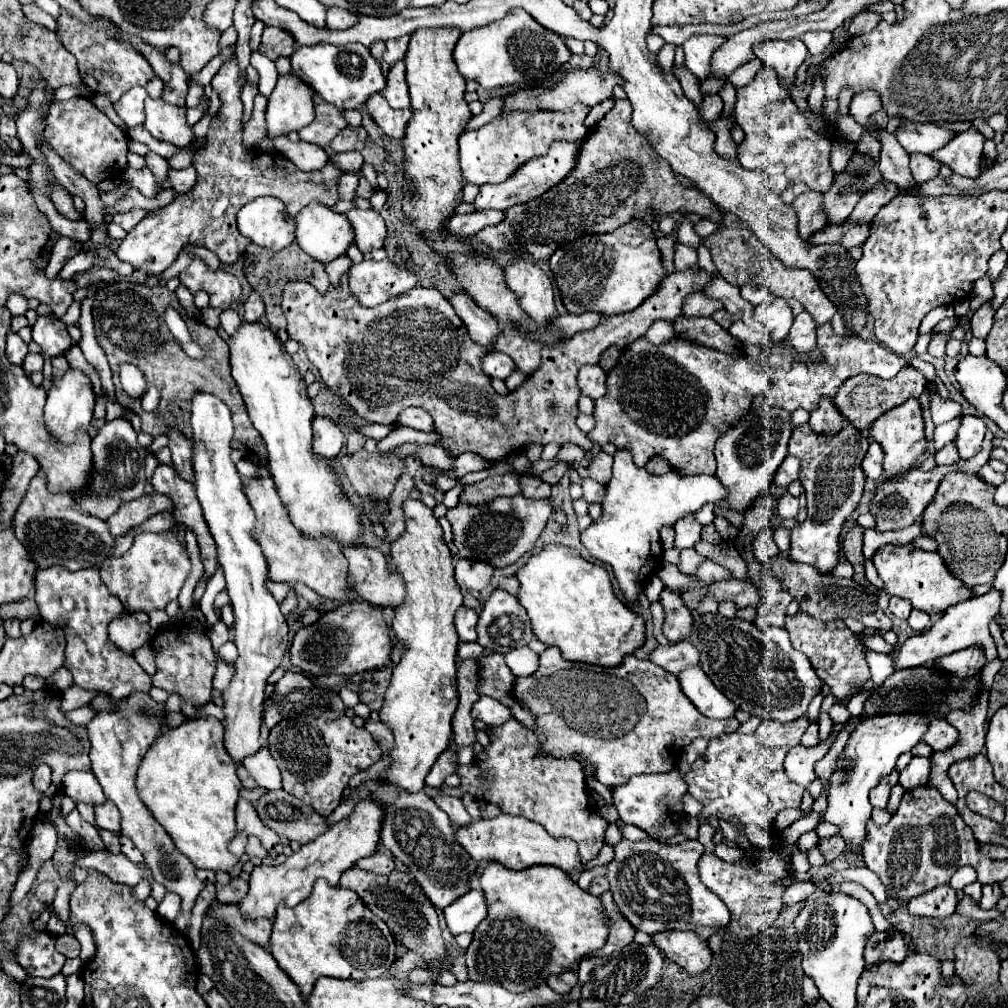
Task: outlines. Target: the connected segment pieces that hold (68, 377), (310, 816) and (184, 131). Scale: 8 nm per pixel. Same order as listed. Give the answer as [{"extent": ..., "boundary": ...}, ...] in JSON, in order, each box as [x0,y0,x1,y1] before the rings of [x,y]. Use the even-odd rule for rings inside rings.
[{"extent":[44,368,96,444],"boundary":[[[68,368],[64,376],[52,378],[52,388],[48,392],[48,400],[44,406],[44,420],[52,436],[56,436],[62,444],[72,444],[76,428],[90,424],[92,412],[94,412],[94,400],[96,400],[96,394],[90,386],[90,378],[84,372]]]},{"extent":[256,790,328,844],"boundary":[[[284,790],[266,792],[256,802],[256,812],[264,826],[274,830],[278,836],[286,836],[300,844],[312,842],[328,828],[324,824],[324,816],[316,816],[308,804],[296,800],[296,796]]]},{"extent":[144,100,194,146],"boundary":[[[146,100],[144,128],[156,138],[174,146],[188,146],[194,140],[194,130],[186,122],[186,108],[172,106],[164,100]]]}]

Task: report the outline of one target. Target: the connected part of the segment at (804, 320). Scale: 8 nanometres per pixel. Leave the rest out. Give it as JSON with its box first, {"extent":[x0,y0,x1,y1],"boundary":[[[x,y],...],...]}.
{"extent":[790,312,816,350],"boundary":[[[802,312],[794,318],[794,324],[790,328],[790,342],[796,350],[812,350],[816,348],[816,322],[808,312]]]}

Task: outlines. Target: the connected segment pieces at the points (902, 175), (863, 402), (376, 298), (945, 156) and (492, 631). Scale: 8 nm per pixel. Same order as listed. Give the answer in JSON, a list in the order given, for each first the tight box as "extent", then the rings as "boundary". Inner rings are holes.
[{"extent":[876,130,918,190],"boundary":[[[876,130],[882,140],[882,152],[880,152],[880,174],[886,182],[896,184],[902,190],[914,190],[918,184],[914,182],[910,168],[908,168],[908,152],[904,152],[904,148],[900,148],[898,140],[884,132],[884,130]]]},{"extent":[834,366,928,430],"boundary":[[[912,366],[902,368],[896,378],[892,380],[882,380],[878,376],[868,376],[868,374],[860,374],[860,376],[852,376],[848,378],[840,388],[838,394],[834,396],[834,404],[838,408],[838,412],[850,422],[854,424],[858,430],[868,430],[872,426],[872,422],[876,422],[884,412],[904,404],[908,398],[918,398],[922,392],[926,392],[928,388],[928,380],[924,378],[922,372],[914,370]]]},{"extent":[348,260,420,306],"boundary":[[[364,260],[360,264],[354,264],[348,276],[352,294],[364,306],[376,306],[420,284],[414,272],[410,272],[408,268],[400,268],[390,260]]]},{"extent":[932,132,984,178],"boundary":[[[958,132],[944,148],[932,154],[934,160],[940,160],[944,166],[952,168],[954,174],[966,178],[980,176],[980,158],[982,158],[984,136],[982,134],[962,134]]]},{"extent":[478,590,534,654],"boundary":[[[494,590],[492,596],[484,602],[484,608],[480,612],[478,620],[478,644],[482,644],[488,652],[498,652],[498,654],[508,654],[514,648],[528,646],[528,642],[534,638],[530,618],[524,610],[524,606],[518,602],[516,596],[504,592],[504,590]]]}]

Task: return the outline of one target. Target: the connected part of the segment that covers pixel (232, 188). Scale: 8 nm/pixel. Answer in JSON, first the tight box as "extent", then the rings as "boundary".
{"extent":[116,58,344,274],"boundary":[[[230,58],[212,78],[212,88],[218,90],[222,108],[218,116],[212,118],[208,144],[192,156],[192,166],[198,172],[196,184],[190,192],[176,194],[176,198],[168,206],[160,208],[158,212],[152,212],[132,232],[128,232],[116,252],[120,260],[130,262],[134,264],[134,268],[144,272],[162,274],[176,260],[178,252],[186,244],[192,244],[212,250],[222,264],[230,266],[240,258],[240,254],[244,254],[246,246],[250,244],[250,240],[242,236],[236,226],[236,214],[244,204],[260,196],[274,196],[286,204],[290,216],[296,216],[312,200],[322,202],[326,206],[334,206],[340,200],[336,176],[340,180],[344,170],[340,170],[332,162],[328,162],[322,170],[302,172],[282,154],[276,156],[272,152],[244,148],[240,102],[242,86],[244,80],[238,78],[236,58]]]}

